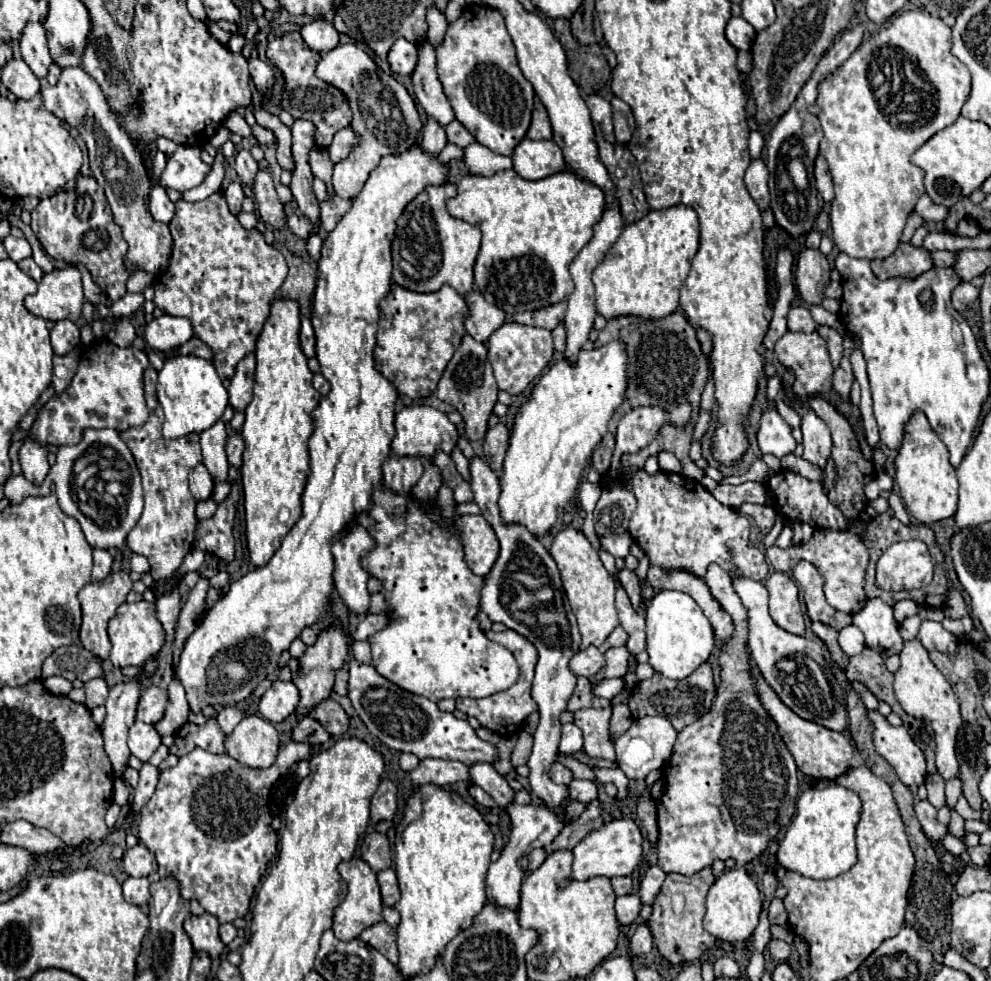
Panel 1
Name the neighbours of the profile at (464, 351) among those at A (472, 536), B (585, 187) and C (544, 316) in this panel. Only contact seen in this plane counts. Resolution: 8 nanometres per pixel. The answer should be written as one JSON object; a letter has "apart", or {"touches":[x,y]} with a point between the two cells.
{"A":"apart","B":"apart","C":"apart"}

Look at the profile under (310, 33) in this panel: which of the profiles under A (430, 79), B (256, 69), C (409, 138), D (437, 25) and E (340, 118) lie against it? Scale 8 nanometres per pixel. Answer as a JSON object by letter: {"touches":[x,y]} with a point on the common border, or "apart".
{"A":"apart","B":"apart","C":{"touches":[331,49]},"D":"apart","E":{"touches":[304,41]}}

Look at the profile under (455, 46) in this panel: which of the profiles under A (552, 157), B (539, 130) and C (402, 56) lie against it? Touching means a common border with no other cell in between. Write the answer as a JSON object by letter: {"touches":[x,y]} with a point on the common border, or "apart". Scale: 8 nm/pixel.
{"A":{"touches":[516,145]},"B":{"touches":[530,116]},"C":"apart"}

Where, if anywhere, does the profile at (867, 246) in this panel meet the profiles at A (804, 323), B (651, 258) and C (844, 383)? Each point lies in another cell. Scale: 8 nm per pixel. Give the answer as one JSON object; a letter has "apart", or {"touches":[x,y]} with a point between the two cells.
{"A":"apart","B":"apart","C":"apart"}

